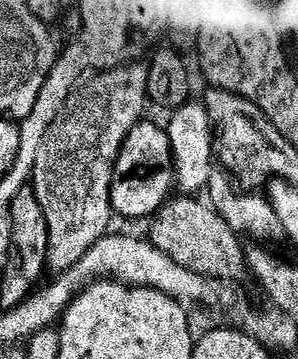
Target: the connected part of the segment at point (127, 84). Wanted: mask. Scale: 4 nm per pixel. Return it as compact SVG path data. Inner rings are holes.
M133 63L106 69L87 78L70 94L60 117L52 121L52 129L48 129L36 153L32 186L44 209L44 217L48 221L46 266L51 272L61 273L72 269L72 265L76 265L76 261L80 261L80 257L84 257L84 253L88 253L88 249L92 249L92 245L96 245L96 241L100 241L111 230L110 186L114 176L114 166L122 143L143 118L142 110L148 107L147 64Z

